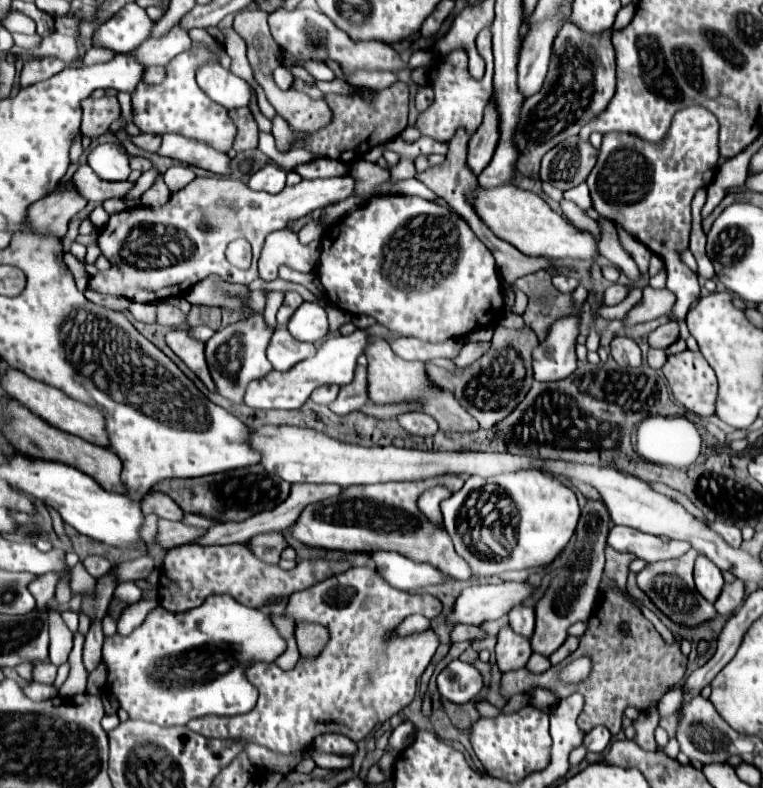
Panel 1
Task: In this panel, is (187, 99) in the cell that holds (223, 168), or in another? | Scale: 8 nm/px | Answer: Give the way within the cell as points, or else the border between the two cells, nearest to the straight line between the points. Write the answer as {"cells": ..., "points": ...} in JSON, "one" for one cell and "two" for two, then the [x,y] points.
{"cells":"two","points":[[162,136],[174,134],[187,137],[187,140],[194,140],[201,144],[209,145],[212,149],[227,154]]}

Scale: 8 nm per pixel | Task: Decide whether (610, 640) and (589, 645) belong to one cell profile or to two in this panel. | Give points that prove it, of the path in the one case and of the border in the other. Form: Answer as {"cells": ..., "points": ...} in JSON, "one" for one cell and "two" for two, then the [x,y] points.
{"cells":"one","points":[[600,642]]}

